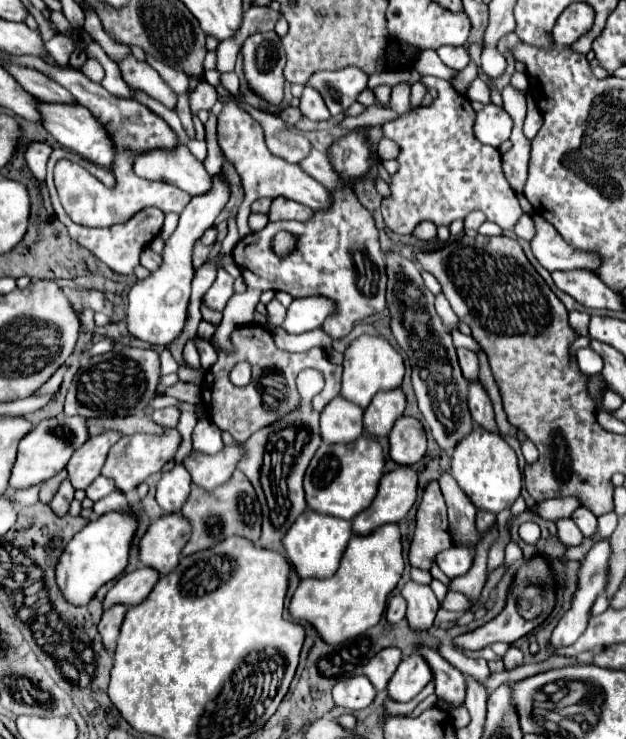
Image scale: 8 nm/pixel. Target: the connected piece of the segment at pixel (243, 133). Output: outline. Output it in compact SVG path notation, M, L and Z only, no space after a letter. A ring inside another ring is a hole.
M224 103L224 109L218 117L218 145L224 153L224 157L234 165L236 173L240 175L244 200L236 215L237 227L240 227L240 235L244 237L251 230L248 226L248 217L251 213L251 204L262 197L284 197L298 201L302 205L308 205L314 211L330 207L330 193L324 185L320 185L316 179L312 179L308 173L300 169L300 165L288 163L276 155L272 155L264 143L264 131L256 119L252 119L246 111L242 111L236 103ZM241 227L245 227L244 230Z

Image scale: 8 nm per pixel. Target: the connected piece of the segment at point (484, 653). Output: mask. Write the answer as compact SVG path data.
M456 647L460 653L464 653L466 657L482 657L482 659L486 660L500 660L502 657L496 657L494 655L494 651L490 649L490 647L484 647L484 649L480 649L480 651L468 651L468 649L460 649L460 647Z

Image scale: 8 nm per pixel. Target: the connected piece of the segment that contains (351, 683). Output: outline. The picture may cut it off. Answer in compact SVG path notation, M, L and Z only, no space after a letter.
M356 675L342 683L336 683L332 689L332 695L334 695L334 703L338 707L364 709L374 701L376 689L364 675Z

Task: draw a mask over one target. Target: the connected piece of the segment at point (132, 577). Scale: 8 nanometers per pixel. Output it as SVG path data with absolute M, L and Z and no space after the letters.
M142 567L136 569L128 575L124 575L114 587L112 591L106 595L104 599L104 609L122 603L122 605L138 605L142 603L142 599L146 599L154 587L154 583L160 579L160 573L152 567Z

